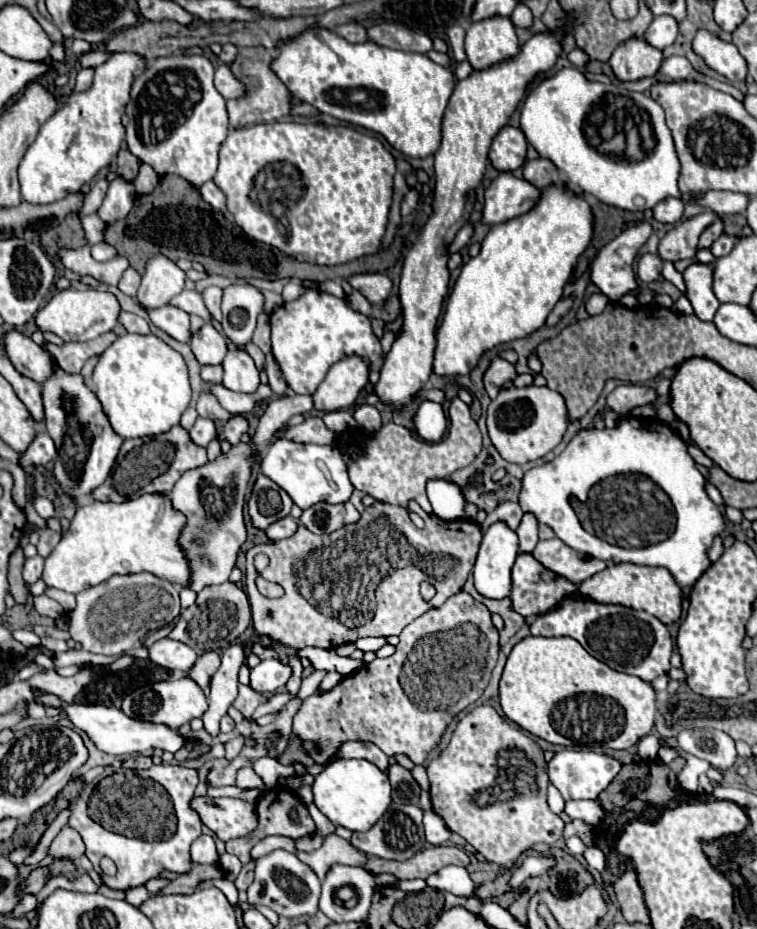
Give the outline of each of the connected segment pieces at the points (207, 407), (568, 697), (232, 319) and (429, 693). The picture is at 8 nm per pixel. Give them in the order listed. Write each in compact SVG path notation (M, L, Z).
M208 389L200 395L198 403L196 403L196 411L200 417L208 417L208 419L214 419L218 425L220 421L228 421L232 415L228 411L224 411L224 407L220 407L220 401L216 399L214 393L210 393Z
M530 635L508 655L500 679L500 705L508 719L548 743L594 749L602 727L604 749L630 749L654 727L656 691L636 675L618 673L600 663L576 639Z
M230 285L222 299L222 329L224 335L244 351L252 341L256 317L262 313L262 295L250 285Z
M460 591L442 607L426 611L422 617L406 625L392 657L374 659L372 663L362 665L356 673L344 677L336 687L310 695L294 717L292 737L300 739L302 751L316 765L324 763L324 759L330 759L336 753L336 747L348 739L374 743L388 757L406 755L414 765L422 765L430 749L434 749L440 741L452 717L480 699L490 681L496 659L498 629L492 625L488 609L480 601L474 601L466 591Z

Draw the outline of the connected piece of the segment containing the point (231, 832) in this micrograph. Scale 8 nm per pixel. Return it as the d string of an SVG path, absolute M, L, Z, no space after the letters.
M194 797L192 807L198 811L202 823L222 841L244 837L256 829L256 807L248 801L234 797Z

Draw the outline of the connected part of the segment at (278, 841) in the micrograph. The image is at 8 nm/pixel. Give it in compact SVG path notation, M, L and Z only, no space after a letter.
M269 836L260 840L251 851L252 859L259 859L275 849L296 853L295 840L284 836Z

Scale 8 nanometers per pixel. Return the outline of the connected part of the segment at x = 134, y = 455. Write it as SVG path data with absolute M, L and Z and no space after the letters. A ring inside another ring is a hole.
M176 425L176 427L172 427L172 431L168 431L164 435L150 437L142 445L138 445L130 451L122 451L120 459L116 463L116 469L112 473L112 479L108 477L100 487L96 487L92 491L92 499L120 503L120 499L122 499L120 495L124 495L126 499L134 497L134 495L142 495L142 493L160 493L160 495L164 495L166 491L170 491L174 487L174 483L182 477L182 473L186 473L190 469L196 469L196 467L202 467L204 463L208 463L206 447L196 445L190 439L188 431L180 425ZM112 485L120 495L112 489Z

